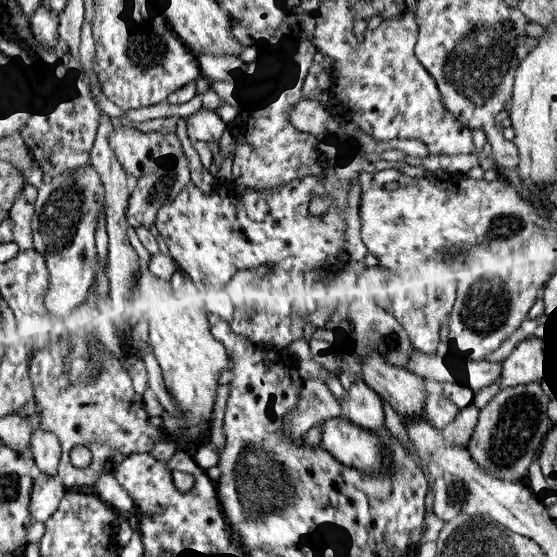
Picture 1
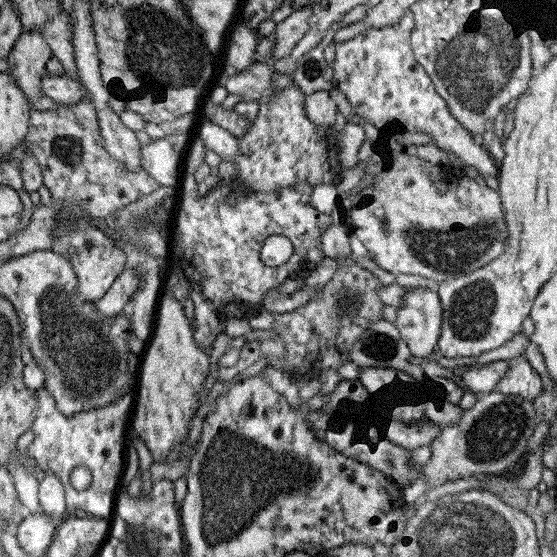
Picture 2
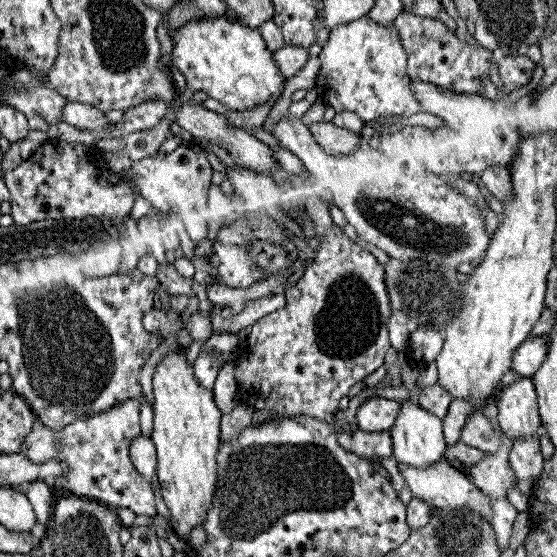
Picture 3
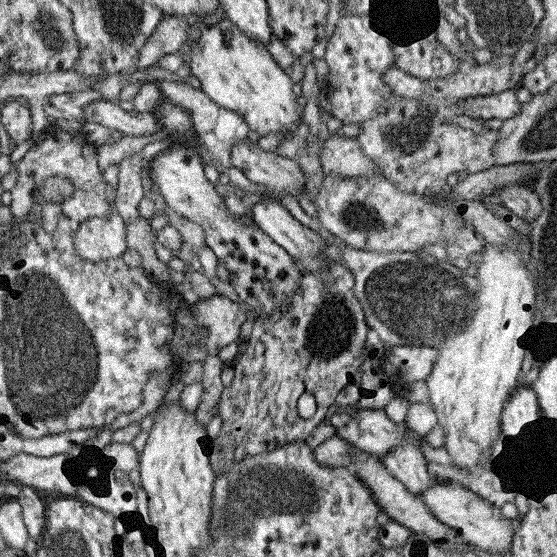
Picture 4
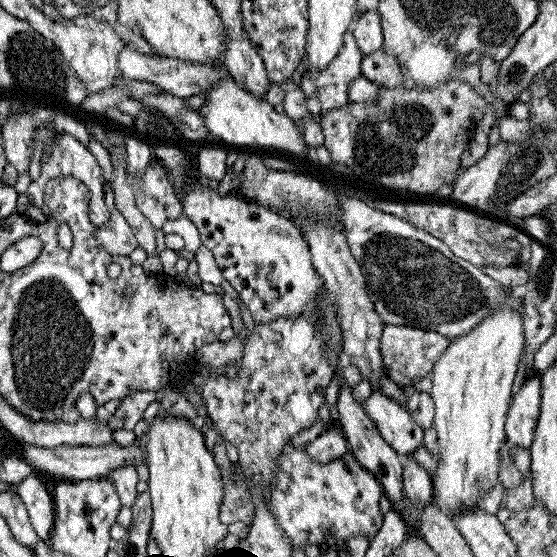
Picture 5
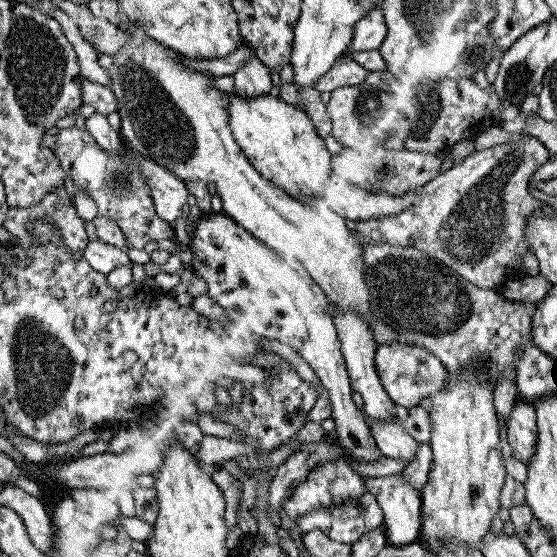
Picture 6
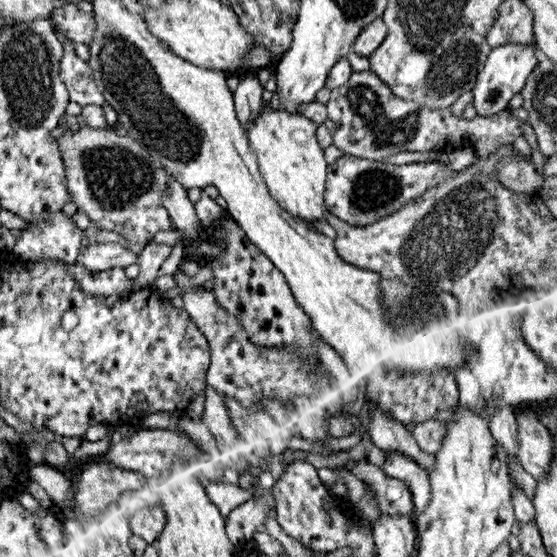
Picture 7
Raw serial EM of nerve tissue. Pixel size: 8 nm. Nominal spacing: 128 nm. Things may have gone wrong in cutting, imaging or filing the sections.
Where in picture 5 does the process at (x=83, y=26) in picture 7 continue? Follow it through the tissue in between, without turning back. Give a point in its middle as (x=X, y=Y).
(x=176, y=77)

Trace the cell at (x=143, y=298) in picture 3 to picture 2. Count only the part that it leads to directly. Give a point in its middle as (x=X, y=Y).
(x=86, y=362)

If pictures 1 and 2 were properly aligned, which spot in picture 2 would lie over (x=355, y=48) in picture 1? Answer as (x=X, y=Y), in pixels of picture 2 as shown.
(x=352, y=25)

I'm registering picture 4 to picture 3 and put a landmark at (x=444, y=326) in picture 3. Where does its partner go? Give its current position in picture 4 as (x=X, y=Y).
(x=441, y=327)

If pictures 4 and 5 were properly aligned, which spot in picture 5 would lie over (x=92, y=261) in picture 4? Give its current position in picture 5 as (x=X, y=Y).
(x=106, y=259)

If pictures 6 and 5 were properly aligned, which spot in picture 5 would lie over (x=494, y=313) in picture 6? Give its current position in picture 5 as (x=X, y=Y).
(x=503, y=302)

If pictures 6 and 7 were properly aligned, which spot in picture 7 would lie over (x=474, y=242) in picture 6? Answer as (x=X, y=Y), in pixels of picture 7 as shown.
(x=466, y=244)

